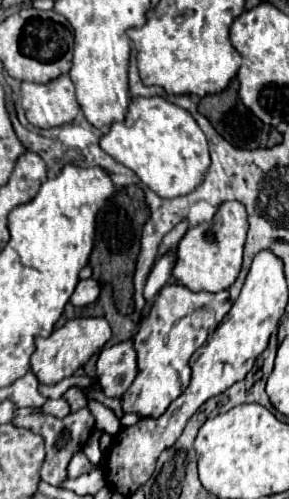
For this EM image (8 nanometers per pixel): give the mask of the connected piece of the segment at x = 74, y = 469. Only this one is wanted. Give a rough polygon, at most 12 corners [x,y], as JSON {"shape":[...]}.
{"shape":[[83,451],[71,459],[69,477],[95,471],[99,467],[85,457]]}

